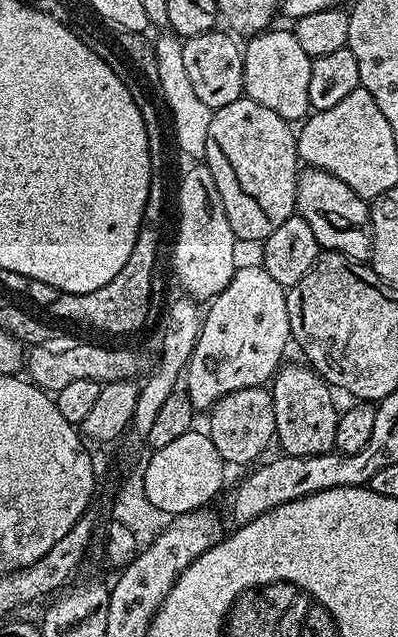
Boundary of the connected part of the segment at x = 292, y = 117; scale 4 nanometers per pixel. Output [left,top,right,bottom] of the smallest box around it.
[244,27,313,122]

